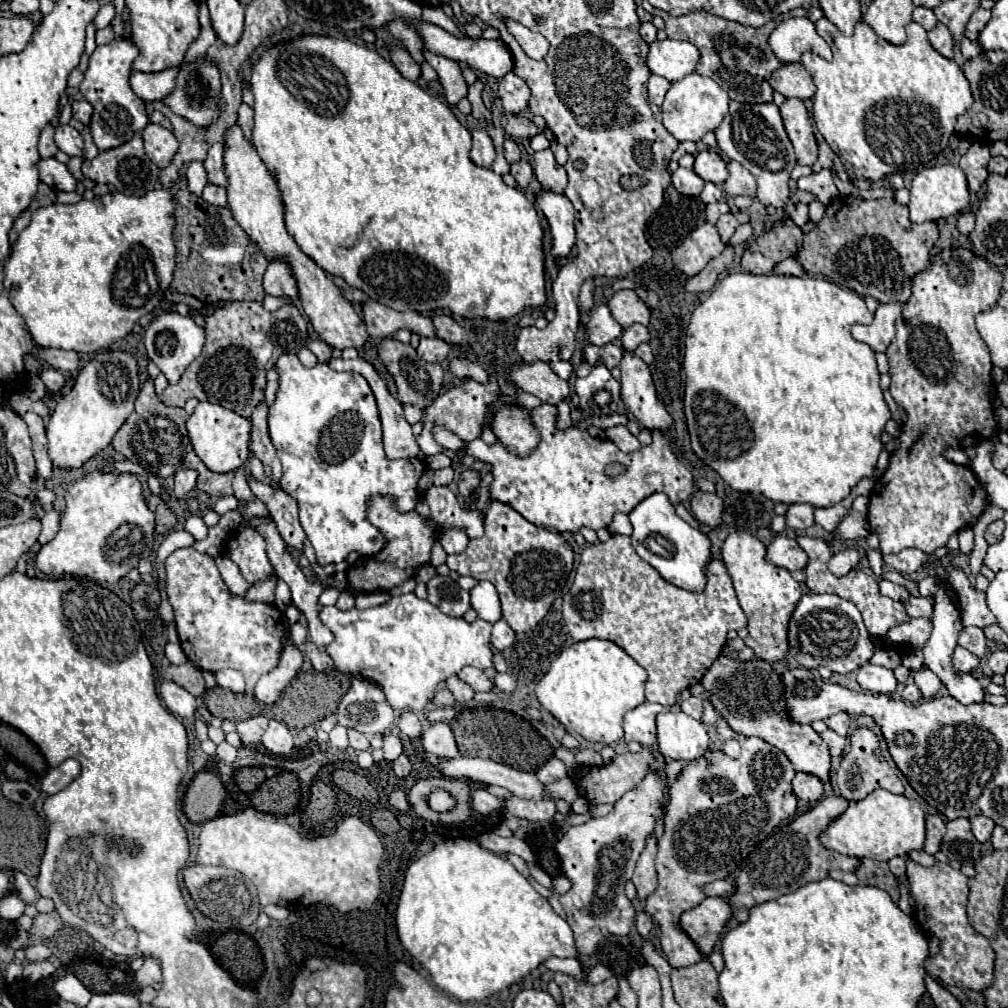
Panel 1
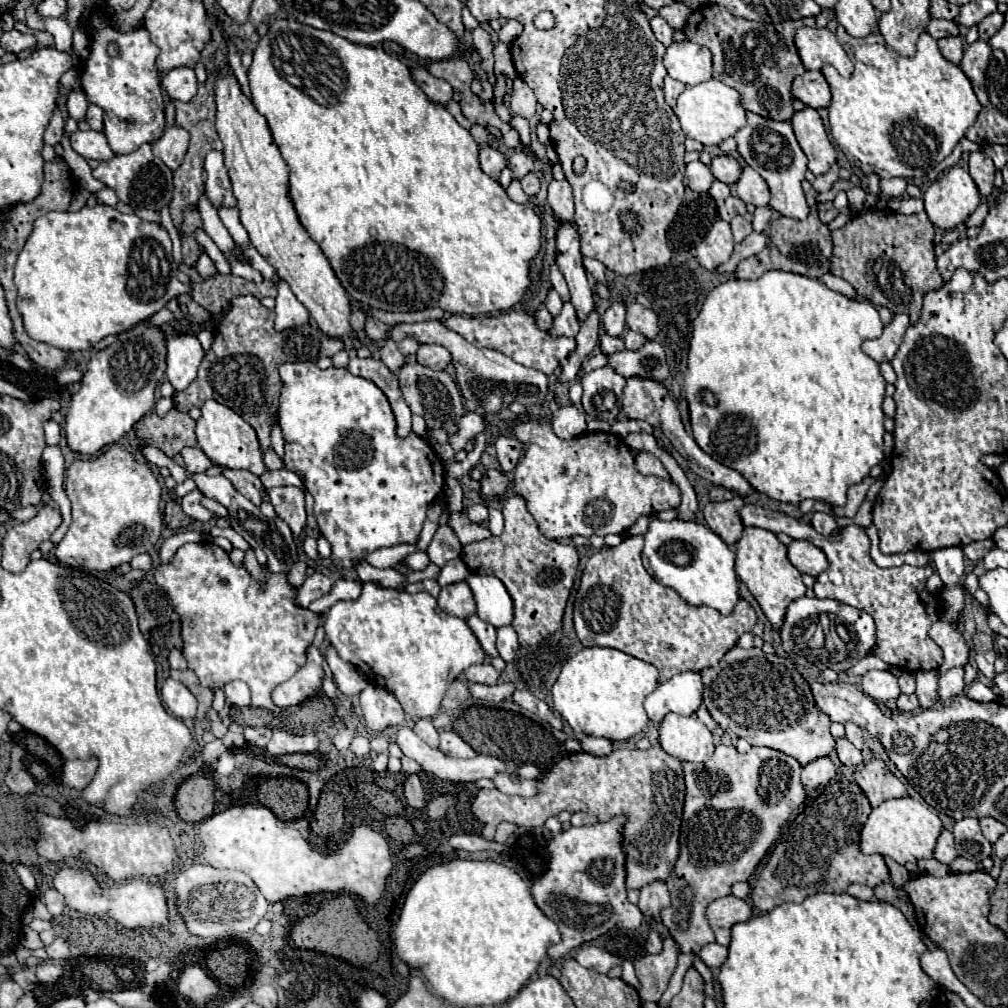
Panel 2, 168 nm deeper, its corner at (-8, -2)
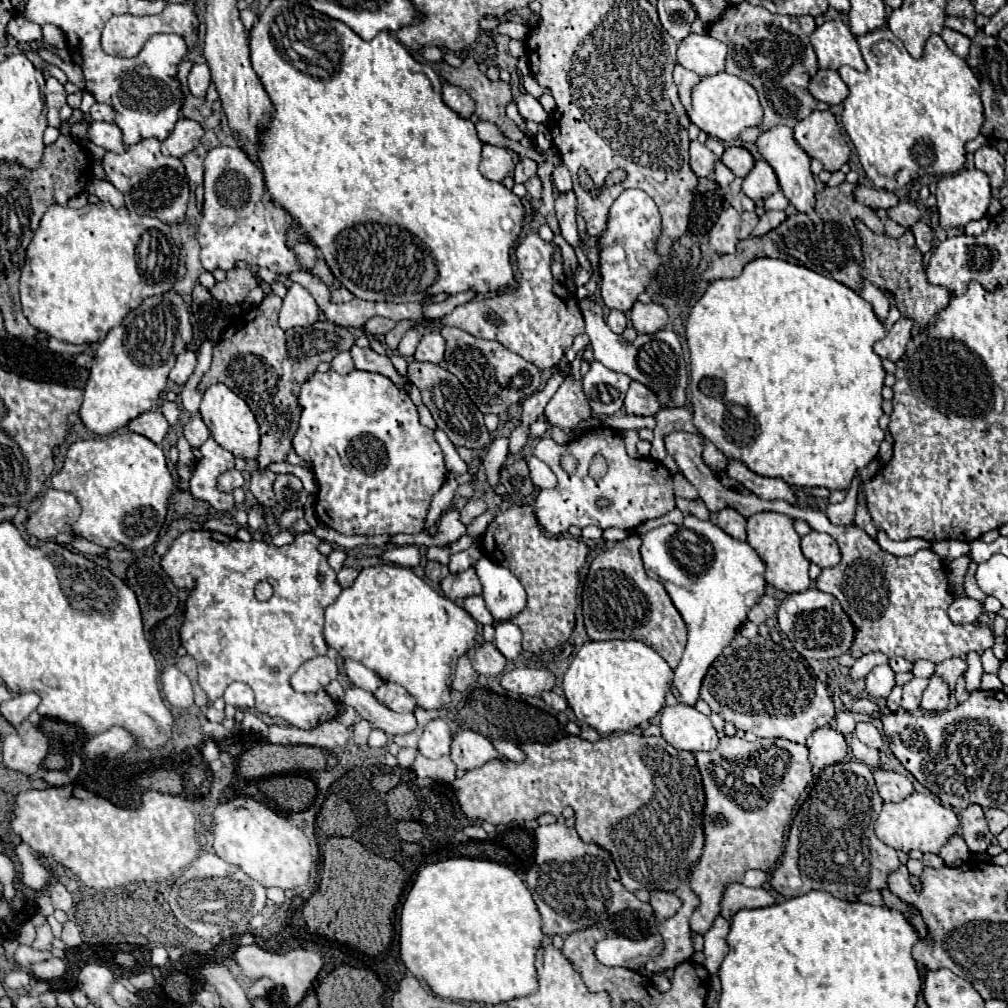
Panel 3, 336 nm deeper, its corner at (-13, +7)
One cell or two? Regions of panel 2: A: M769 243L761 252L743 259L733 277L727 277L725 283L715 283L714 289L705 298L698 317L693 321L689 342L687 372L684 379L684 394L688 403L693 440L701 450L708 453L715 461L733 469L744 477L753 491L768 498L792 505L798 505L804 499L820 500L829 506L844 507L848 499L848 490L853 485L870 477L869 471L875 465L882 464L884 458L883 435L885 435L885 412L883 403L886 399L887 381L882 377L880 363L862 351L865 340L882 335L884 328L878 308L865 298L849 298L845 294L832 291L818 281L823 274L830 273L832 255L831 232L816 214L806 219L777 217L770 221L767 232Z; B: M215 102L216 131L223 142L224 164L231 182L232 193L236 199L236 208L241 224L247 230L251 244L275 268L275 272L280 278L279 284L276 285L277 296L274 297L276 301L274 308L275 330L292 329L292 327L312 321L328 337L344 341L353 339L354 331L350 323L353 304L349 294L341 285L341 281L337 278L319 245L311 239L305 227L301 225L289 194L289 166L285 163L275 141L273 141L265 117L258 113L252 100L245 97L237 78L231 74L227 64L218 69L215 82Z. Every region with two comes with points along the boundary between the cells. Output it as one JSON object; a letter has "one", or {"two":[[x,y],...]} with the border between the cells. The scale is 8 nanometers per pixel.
{"A":{"two":[[733,277],[754,279],[771,269],[779,269],[818,279]]},"B":{"two":[[280,279],[284,280],[294,296],[308,310],[311,320]]}}

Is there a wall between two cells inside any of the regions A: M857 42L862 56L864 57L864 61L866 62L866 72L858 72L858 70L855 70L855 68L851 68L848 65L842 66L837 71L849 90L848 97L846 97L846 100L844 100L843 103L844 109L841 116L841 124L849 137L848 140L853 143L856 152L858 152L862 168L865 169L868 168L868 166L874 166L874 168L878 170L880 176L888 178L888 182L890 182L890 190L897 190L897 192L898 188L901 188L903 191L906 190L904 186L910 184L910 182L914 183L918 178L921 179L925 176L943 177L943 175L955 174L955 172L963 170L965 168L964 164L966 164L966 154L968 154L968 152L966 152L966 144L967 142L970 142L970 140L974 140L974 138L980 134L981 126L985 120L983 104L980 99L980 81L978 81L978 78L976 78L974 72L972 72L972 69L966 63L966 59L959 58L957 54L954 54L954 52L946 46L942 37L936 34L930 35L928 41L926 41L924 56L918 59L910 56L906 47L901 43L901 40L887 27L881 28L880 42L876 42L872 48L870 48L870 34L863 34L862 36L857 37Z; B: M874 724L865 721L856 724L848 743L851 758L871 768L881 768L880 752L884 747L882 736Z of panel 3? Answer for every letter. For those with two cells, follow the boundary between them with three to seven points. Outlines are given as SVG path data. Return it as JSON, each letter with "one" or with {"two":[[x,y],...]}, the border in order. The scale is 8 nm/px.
{"A":"one","B":{"two":[[853,735],[866,744],[878,751]]}}

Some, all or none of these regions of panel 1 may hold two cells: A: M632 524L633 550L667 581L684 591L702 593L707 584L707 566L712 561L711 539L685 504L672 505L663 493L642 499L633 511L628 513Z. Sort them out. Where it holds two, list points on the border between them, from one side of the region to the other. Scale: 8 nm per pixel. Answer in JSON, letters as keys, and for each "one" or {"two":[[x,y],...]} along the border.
{"A":{"two":[[674,506],[674,510],[694,528],[705,531]]}}

